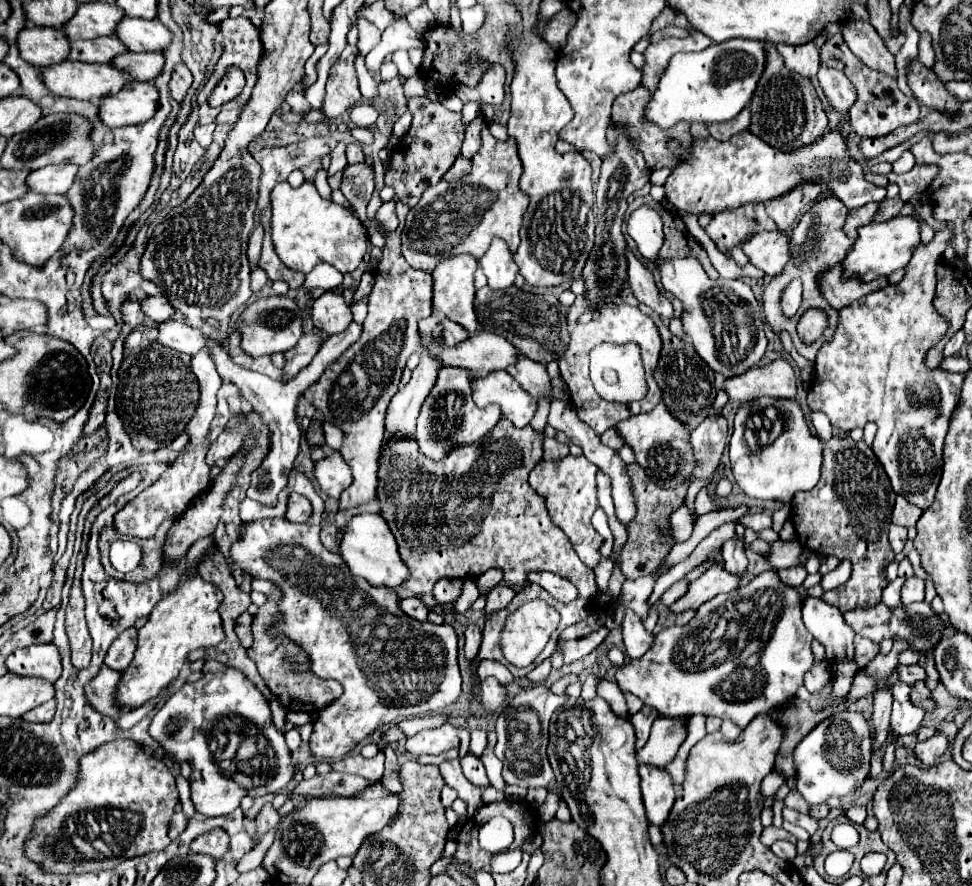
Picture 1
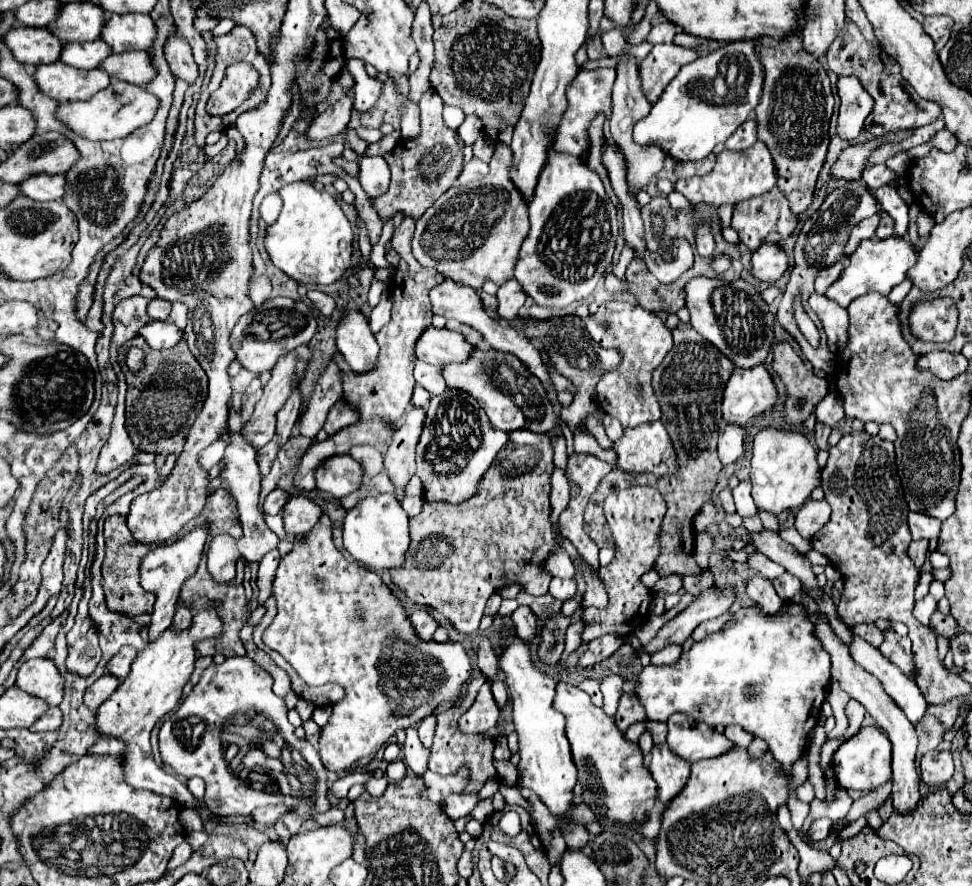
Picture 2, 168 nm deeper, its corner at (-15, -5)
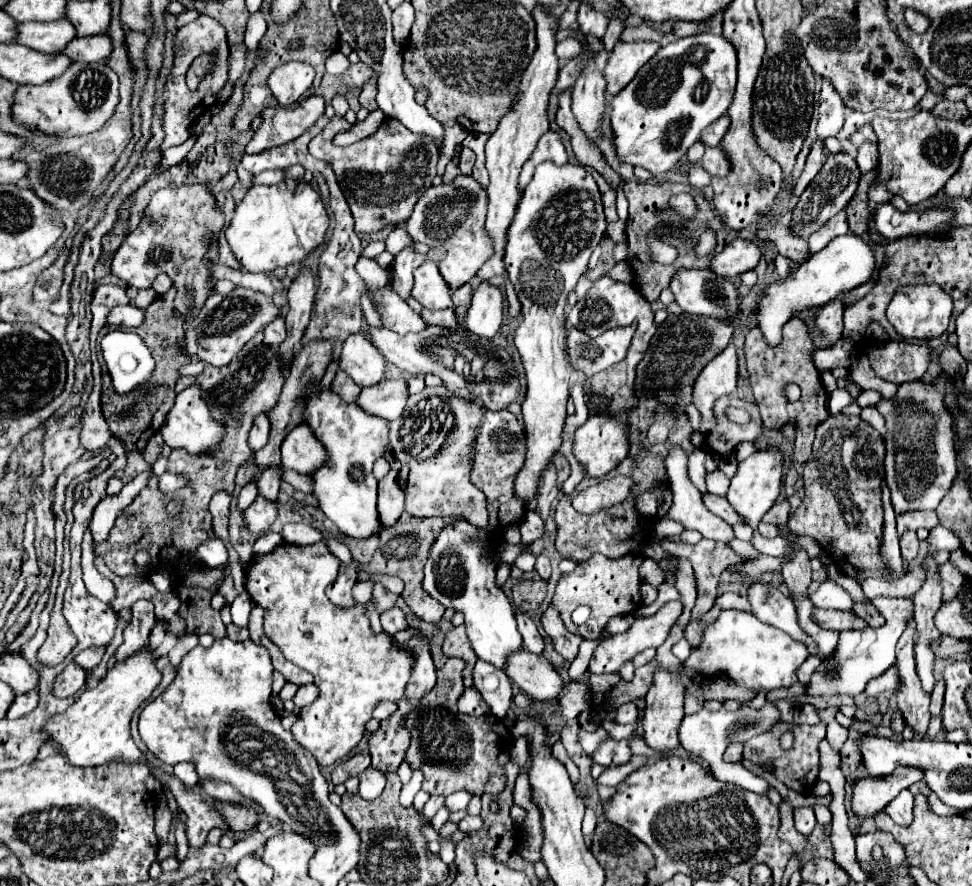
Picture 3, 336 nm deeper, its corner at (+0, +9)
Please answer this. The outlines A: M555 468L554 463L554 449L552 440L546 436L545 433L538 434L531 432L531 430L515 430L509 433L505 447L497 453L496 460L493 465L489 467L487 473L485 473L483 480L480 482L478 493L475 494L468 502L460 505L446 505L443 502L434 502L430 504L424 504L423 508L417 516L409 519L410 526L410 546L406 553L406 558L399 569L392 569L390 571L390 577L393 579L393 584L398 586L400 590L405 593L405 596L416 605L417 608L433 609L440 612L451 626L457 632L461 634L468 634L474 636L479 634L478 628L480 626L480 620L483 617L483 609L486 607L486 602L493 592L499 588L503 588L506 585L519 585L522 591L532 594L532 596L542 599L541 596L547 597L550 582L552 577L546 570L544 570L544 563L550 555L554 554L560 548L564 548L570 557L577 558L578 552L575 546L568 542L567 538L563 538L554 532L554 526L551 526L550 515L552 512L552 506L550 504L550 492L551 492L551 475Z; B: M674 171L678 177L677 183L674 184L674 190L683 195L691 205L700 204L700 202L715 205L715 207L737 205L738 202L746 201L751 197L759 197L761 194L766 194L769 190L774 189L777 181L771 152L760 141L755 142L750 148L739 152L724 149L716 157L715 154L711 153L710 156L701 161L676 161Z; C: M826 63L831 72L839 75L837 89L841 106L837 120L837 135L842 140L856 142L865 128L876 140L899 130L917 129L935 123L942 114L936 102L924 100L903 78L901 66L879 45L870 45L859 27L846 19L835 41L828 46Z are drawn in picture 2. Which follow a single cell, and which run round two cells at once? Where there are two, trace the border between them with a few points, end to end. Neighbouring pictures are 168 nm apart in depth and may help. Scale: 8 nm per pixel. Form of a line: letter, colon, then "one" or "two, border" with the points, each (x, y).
A: one
B: two, border (716, 157), (714, 164), (706, 173), (678, 178)
C: two, border (840, 76), (854, 75), (872, 100), (873, 103), (870, 111), (863, 123), (864, 127)

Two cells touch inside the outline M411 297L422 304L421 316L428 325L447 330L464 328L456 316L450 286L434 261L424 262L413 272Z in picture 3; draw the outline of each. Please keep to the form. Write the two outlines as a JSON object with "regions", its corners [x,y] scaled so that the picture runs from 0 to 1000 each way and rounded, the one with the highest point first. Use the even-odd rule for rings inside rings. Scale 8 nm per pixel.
{"regions":[[[[447,295],[436,296],[425,307],[423,335],[444,351],[467,348],[463,323]]],[[[435,348],[433,357],[440,367],[454,368],[460,372],[477,370],[477,363],[470,359],[467,348],[451,351]]]]}

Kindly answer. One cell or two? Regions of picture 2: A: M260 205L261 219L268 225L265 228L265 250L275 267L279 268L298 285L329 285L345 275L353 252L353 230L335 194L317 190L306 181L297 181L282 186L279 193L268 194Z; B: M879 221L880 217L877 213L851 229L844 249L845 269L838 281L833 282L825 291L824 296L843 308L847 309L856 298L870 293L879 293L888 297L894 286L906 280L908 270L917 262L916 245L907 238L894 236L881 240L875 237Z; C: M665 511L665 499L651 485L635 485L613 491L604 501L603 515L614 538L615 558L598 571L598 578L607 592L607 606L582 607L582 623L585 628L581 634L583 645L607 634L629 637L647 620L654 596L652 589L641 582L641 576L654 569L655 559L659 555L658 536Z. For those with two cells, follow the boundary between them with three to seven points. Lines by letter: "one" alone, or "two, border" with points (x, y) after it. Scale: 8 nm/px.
A: two, border (278, 193), (282, 206), (278, 216), (269, 226)
B: two, border (874, 237), (865, 238), (853, 253), (845, 257)
C: one

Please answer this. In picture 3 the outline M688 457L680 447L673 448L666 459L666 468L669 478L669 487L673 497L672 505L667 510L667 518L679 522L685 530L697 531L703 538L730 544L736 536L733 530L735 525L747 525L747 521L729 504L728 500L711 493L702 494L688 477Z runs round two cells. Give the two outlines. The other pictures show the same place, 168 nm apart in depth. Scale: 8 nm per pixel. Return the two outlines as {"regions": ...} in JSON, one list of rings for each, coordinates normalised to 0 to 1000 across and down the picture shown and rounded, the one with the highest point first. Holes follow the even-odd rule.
{"regions":[[[[700,505],[692,506],[685,518],[688,550],[692,558],[690,563],[691,570],[688,570],[688,574],[686,576],[686,585],[702,591],[704,599],[717,599],[722,603],[723,607],[741,611],[744,614],[751,614],[757,607],[754,595],[746,590],[745,586],[741,586],[741,582],[729,578],[728,573],[725,572],[722,564],[723,558],[710,544],[710,540],[708,538],[708,520],[708,516],[706,516],[705,510]]],[[[725,556],[722,559],[722,564],[729,578],[734,578],[735,581],[741,582],[741,586],[745,586],[746,590],[751,591],[751,594],[756,595],[756,593],[769,593],[769,588],[757,578],[746,561]]]]}

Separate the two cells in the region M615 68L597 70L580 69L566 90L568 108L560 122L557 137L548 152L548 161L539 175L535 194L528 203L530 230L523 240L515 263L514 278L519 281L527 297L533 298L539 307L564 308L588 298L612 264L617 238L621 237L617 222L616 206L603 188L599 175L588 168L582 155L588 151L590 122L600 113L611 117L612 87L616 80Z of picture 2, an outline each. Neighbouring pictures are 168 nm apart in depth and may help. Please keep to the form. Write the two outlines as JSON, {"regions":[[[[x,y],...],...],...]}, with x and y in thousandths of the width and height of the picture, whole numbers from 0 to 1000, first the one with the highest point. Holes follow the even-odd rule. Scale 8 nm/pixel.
{"regions":[[[[615,77],[614,79],[597,78],[582,102],[584,122],[581,125],[579,137],[576,138],[573,155],[568,161],[568,168],[573,173],[581,173],[592,178],[599,179],[599,175],[605,170],[607,157],[605,144],[607,138],[617,128],[629,132],[630,98],[634,90],[633,77]]],[[[565,168],[564,182],[543,229],[545,260],[538,271],[529,304],[529,314],[534,317],[540,333],[548,336],[555,347],[568,349],[580,348],[591,341],[596,343],[620,316],[630,298],[635,269],[639,267],[634,233],[627,225],[618,201],[603,187],[601,179]]]]}

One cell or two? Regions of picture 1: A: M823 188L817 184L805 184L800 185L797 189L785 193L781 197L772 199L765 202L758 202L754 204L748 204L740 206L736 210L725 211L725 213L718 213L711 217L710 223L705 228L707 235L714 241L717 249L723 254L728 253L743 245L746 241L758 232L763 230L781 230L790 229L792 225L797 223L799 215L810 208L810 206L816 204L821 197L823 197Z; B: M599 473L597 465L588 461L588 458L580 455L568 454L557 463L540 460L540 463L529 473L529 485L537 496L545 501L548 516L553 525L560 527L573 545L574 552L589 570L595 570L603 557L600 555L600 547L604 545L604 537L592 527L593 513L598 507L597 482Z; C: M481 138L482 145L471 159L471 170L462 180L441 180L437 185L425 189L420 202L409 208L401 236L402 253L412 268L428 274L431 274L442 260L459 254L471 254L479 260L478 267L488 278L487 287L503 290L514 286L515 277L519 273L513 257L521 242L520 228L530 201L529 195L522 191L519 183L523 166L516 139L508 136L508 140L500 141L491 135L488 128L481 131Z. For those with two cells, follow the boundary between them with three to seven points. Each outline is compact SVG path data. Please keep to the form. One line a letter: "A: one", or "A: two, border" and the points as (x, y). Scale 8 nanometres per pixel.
A: two, border (763, 202), (765, 212), (778, 229)
B: one
C: two, border (513, 252), (499, 236), (495, 236), (478, 259)

